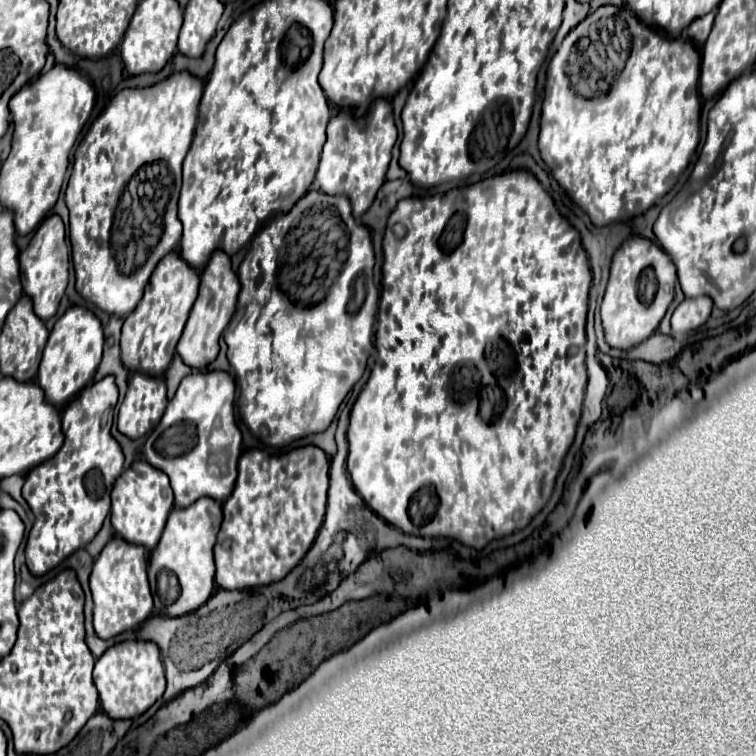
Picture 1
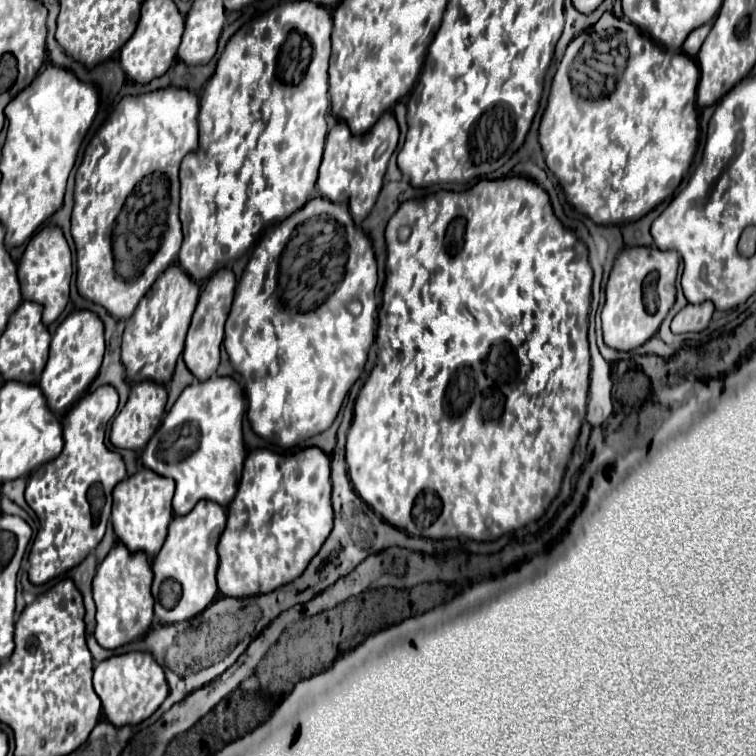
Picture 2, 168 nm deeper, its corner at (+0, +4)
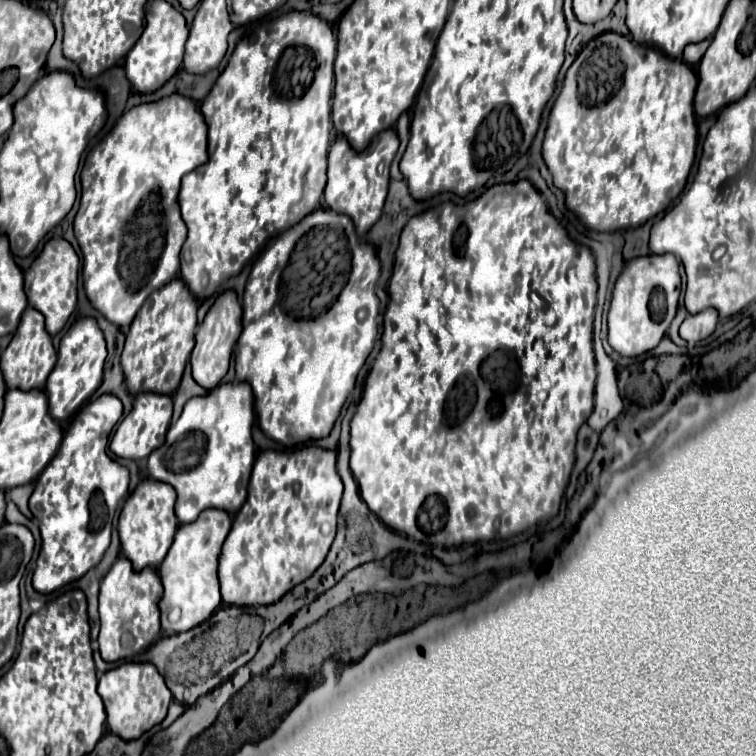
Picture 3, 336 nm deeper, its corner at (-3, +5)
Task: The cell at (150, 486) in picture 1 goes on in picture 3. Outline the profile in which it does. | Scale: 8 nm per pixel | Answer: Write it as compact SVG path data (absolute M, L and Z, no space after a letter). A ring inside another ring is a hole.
M142 480L136 490L124 500L122 512L118 520L118 534L121 542L121 551L132 562L136 570L142 570L146 566L160 566L164 560L174 532L178 528L178 518L174 514L176 504L176 492L170 484L158 482L158 480Z

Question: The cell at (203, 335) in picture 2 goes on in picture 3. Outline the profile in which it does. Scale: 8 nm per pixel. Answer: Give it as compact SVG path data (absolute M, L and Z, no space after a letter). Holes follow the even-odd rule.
M224 290L218 294L216 302L210 306L204 322L200 324L198 332L196 332L196 346L192 350L190 356L190 364L192 364L192 376L194 380L206 388L212 390L220 384L220 380L224 378L224 374L228 372L230 366L230 356L232 356L232 346L240 336L242 330L242 306L238 302L238 296L234 290Z

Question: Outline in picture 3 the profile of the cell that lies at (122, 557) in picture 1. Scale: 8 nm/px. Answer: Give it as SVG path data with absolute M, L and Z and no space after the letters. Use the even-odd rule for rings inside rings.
M120 554L112 564L108 574L100 582L100 654L106 662L116 662L128 658L150 644L160 636L160 610L158 600L162 598L162 582L154 568L144 568L136 572L130 560Z

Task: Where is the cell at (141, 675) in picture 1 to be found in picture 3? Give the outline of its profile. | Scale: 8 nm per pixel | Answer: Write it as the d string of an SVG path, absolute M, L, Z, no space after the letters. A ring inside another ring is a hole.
M126 662L118 668L104 672L98 680L98 694L102 696L108 714L108 728L124 740L140 738L154 724L160 724L172 700L172 692L166 688L164 678L160 676L158 668L154 668L154 664L150 662Z

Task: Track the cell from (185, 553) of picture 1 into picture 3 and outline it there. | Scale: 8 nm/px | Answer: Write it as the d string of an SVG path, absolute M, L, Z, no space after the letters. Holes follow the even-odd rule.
M218 508L204 510L198 516L198 520L190 524L180 524L174 536L174 542L170 546L170 552L158 566L158 576L164 586L164 596L158 602L160 612L162 612L164 634L176 634L176 632L184 632L184 630L198 626L200 622L210 618L210 614L216 612L218 606L222 604L216 568L218 568L218 554L220 554L224 538L230 532L230 526L232 526L230 514ZM172 606L180 606L182 610L182 616L178 622L168 620L168 610Z

